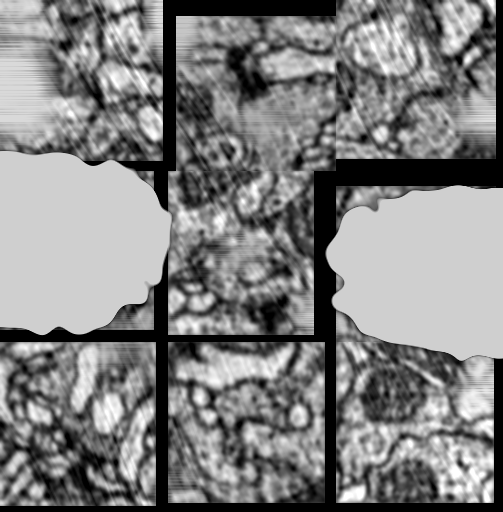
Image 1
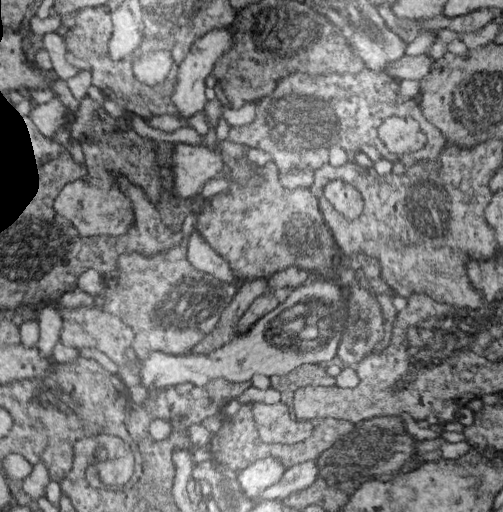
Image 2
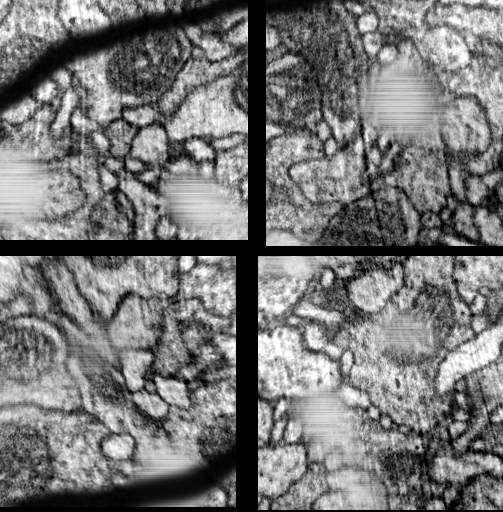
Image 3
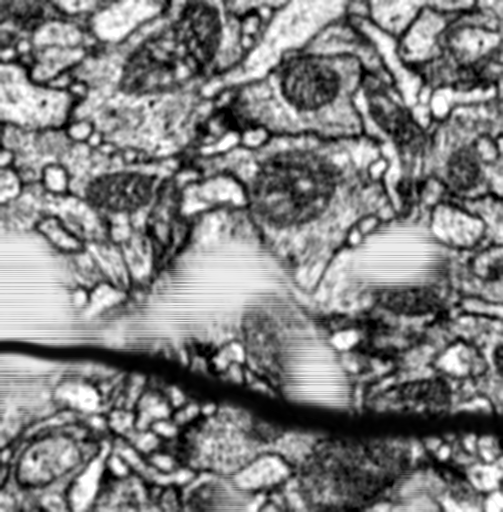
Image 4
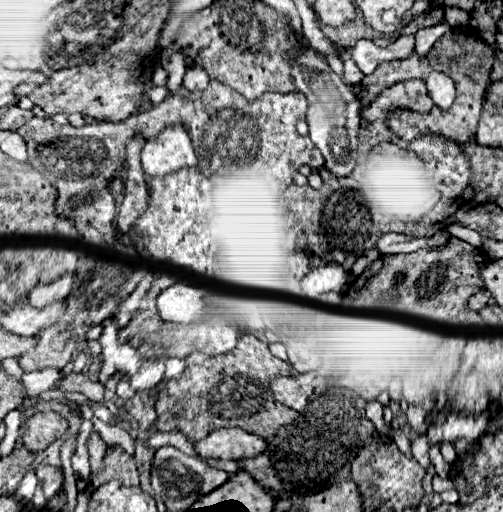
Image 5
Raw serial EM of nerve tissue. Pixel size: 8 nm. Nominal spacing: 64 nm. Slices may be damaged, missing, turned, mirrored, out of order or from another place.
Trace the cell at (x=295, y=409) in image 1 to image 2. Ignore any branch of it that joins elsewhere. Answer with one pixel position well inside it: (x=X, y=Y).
(x=347, y=379)

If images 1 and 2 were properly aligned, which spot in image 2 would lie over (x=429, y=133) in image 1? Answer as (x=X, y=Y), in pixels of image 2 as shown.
(x=141, y=289)

